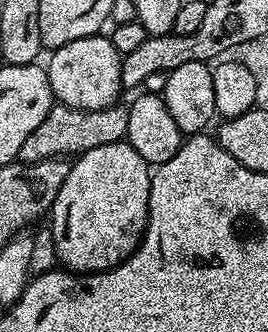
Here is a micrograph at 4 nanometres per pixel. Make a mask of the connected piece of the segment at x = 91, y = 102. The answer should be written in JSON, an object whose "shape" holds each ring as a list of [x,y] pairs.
{"shape":[[[98,34],[67,42],[67,46],[52,49],[47,63],[51,90],[56,103],[79,110],[103,110],[118,103],[121,86],[121,56],[109,41],[108,35]]]}

